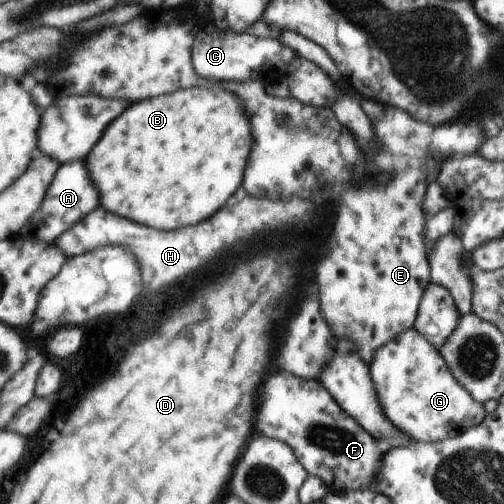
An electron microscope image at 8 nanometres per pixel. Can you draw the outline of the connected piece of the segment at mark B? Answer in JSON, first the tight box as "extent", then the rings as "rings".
{"extent":[85,86,252,230],"rings":[[[220,86],[185,88],[154,100],[136,102],[134,108],[130,108],[130,112],[126,112],[110,132],[106,132],[106,140],[102,140],[85,161],[88,166],[94,164],[93,183],[98,182],[100,206],[106,212],[156,230],[178,230],[210,218],[240,188],[252,148],[252,136],[248,114],[236,94]]]}

